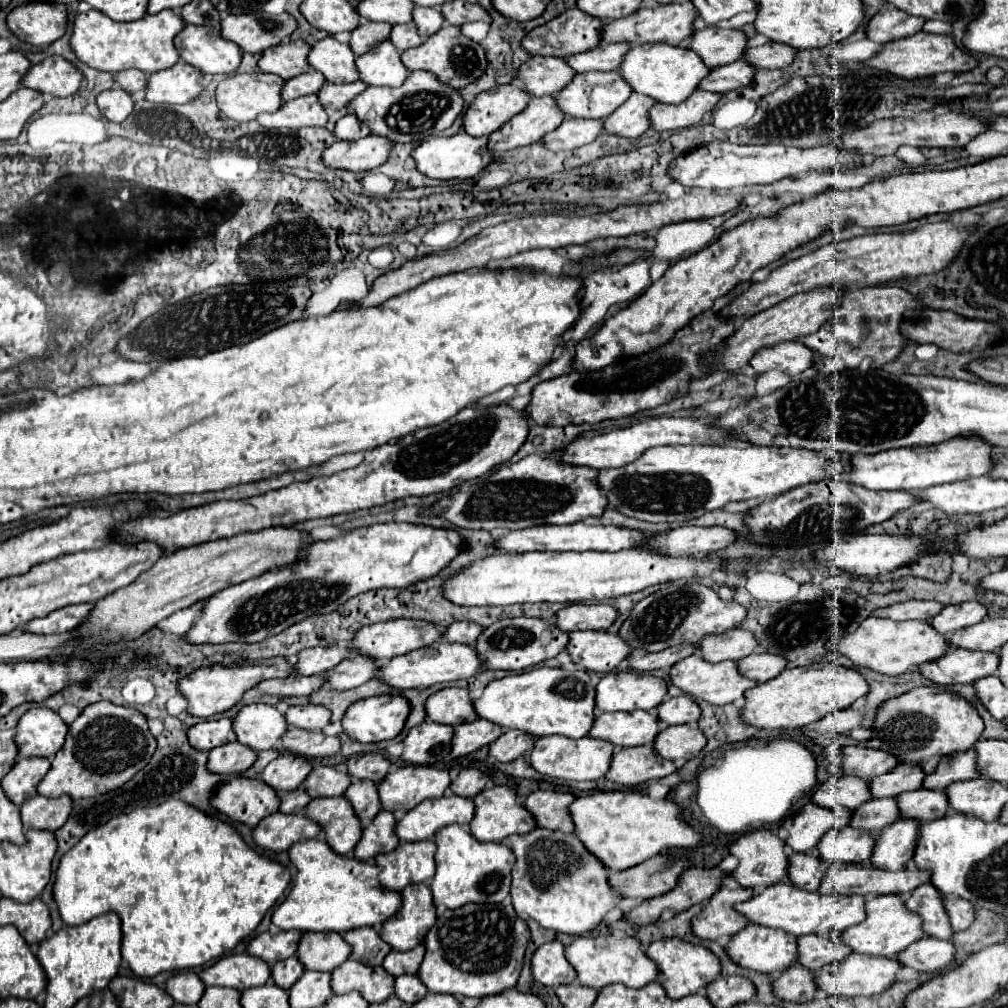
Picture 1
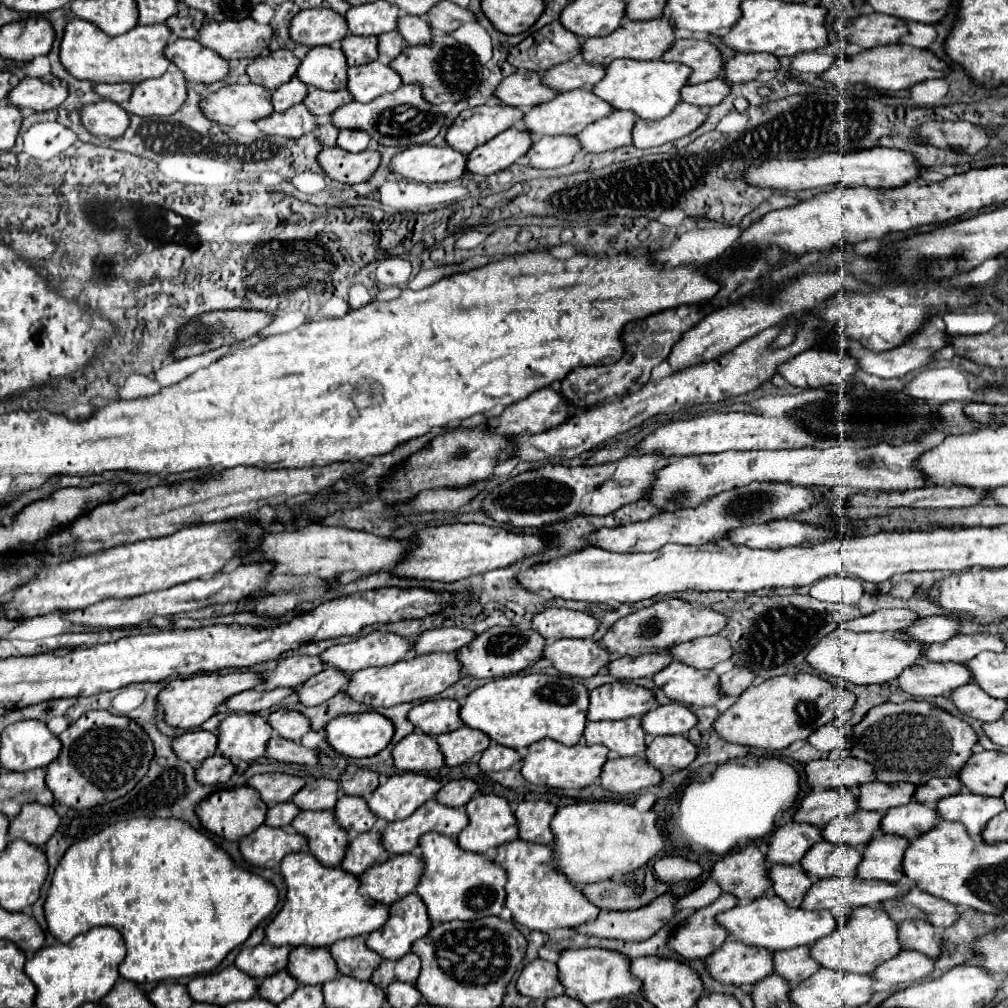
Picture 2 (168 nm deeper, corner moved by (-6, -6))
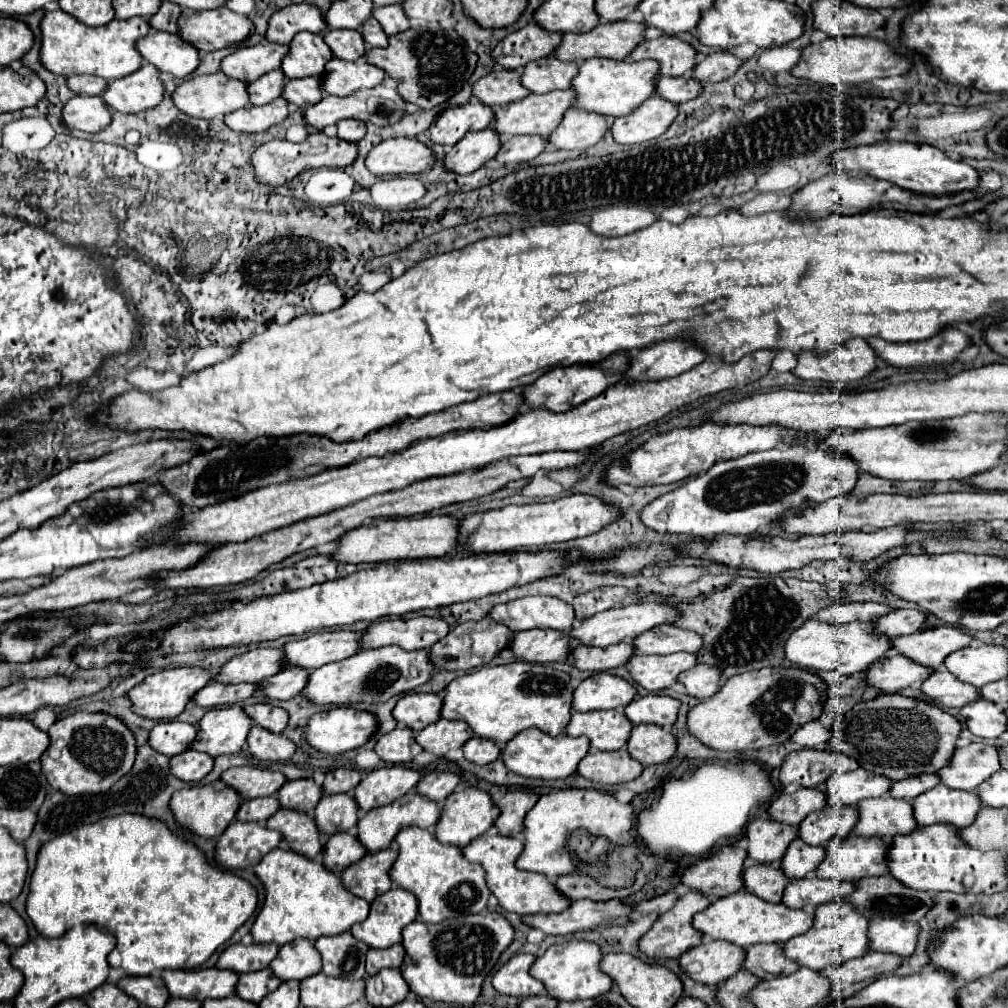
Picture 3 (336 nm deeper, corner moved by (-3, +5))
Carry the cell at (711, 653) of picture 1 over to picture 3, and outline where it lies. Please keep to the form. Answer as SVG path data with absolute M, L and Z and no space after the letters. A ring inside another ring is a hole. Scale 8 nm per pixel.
M659 626L635 638L635 650L645 654L673 654L691 652L697 654L703 648L701 636L677 626Z

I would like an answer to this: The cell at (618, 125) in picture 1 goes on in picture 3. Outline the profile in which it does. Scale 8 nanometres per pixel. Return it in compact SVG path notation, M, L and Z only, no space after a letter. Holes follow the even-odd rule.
M569 108L563 116L563 122L549 136L549 142L555 148L563 150L591 148L605 136L607 130L607 116L597 116L593 112L577 112L577 108Z

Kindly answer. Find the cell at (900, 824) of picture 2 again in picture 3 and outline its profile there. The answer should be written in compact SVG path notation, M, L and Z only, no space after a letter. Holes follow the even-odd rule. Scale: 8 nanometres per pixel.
M881 796L859 802L859 822L853 828L857 836L885 836L891 840L895 834L913 832L917 828L913 806L907 800Z

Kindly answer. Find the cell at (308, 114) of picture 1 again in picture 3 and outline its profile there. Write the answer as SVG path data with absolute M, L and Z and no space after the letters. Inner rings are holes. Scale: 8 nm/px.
M277 98L265 106L245 106L225 116L225 124L235 132L265 132L289 116L289 102Z

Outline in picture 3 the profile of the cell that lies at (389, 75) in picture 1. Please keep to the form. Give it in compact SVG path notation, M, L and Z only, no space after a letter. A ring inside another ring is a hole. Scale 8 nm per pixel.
M329 60L323 76L323 92L333 96L351 96L359 88L373 88L381 84L385 72L369 64L367 60L347 62L347 60Z

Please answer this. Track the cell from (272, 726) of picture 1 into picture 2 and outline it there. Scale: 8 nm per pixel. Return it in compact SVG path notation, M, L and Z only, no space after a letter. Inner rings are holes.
M232 713L218 725L218 751L226 759L252 763L264 755L272 727L258 713Z

